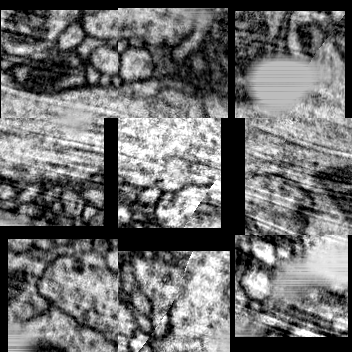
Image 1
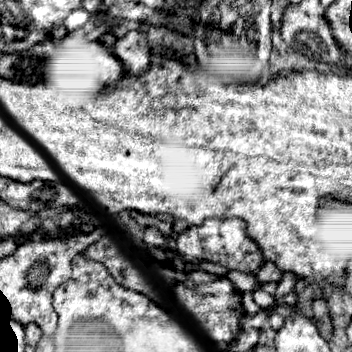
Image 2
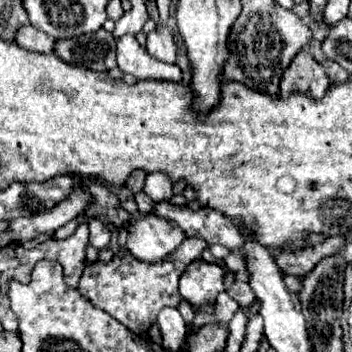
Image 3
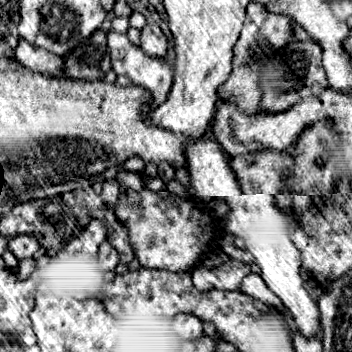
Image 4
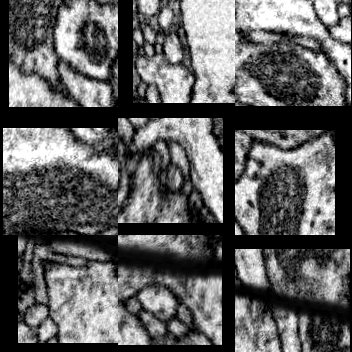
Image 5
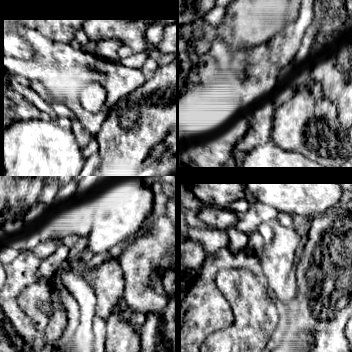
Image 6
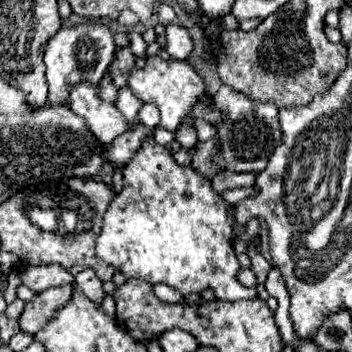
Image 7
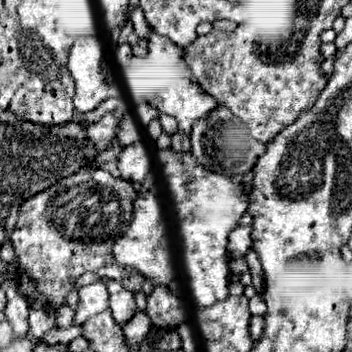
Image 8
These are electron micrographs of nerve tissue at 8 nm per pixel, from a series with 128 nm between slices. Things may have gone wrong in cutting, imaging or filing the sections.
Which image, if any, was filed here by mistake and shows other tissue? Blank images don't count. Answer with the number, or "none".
6

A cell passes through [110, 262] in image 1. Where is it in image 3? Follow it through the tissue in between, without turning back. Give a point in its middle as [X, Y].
[152, 240]

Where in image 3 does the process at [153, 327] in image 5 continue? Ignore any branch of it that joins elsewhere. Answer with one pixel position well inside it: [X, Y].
[207, 341]

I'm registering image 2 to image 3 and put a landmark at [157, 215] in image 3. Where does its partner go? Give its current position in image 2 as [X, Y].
[150, 242]

